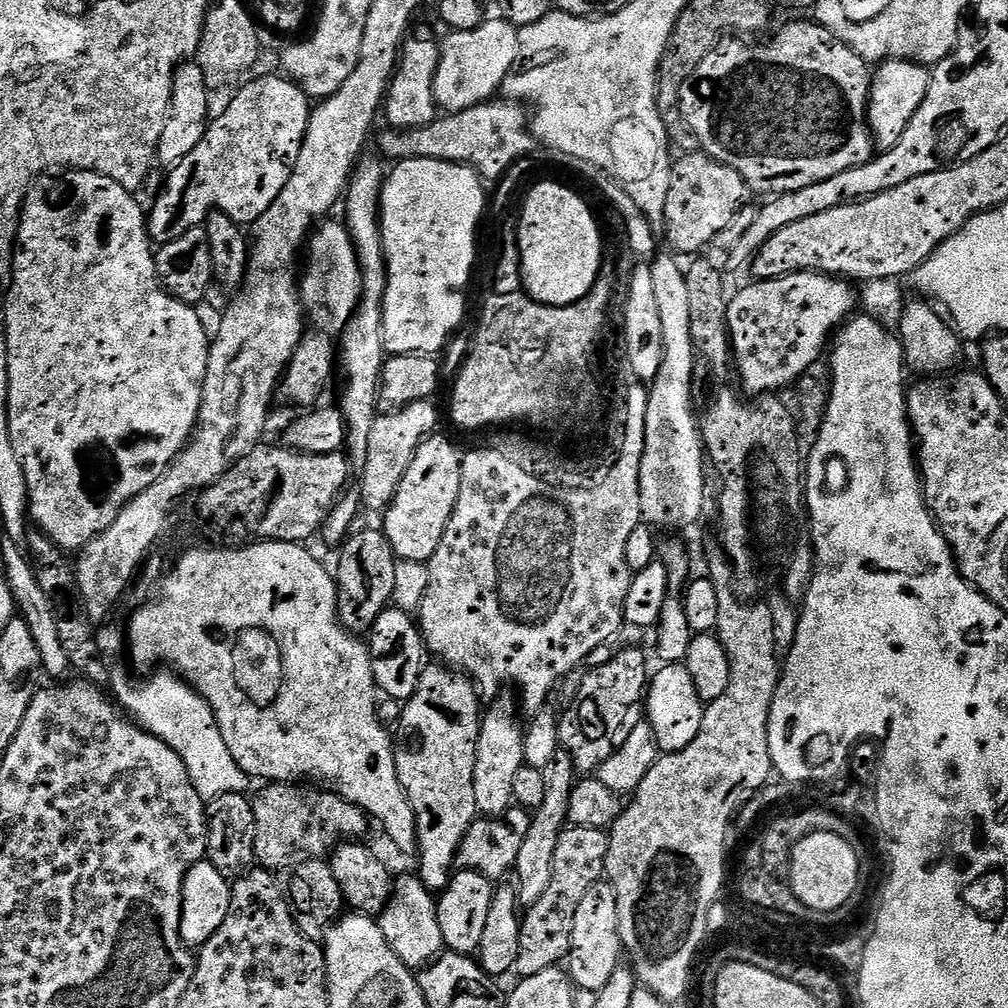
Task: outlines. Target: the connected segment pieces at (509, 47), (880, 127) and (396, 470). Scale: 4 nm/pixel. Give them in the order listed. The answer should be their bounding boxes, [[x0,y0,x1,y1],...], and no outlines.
[[434,18,518,113],[868,60,932,152],[359,400,438,513]]

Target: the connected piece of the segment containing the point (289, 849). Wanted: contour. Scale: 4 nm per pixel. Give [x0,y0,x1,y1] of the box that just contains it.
[252,783,370,870]

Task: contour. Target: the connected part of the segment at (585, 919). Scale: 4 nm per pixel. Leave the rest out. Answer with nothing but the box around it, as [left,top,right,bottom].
[566,882,622,994]

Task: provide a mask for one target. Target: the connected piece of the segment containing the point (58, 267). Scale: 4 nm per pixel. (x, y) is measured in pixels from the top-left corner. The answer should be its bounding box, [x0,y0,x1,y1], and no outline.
[2,170,210,554]

